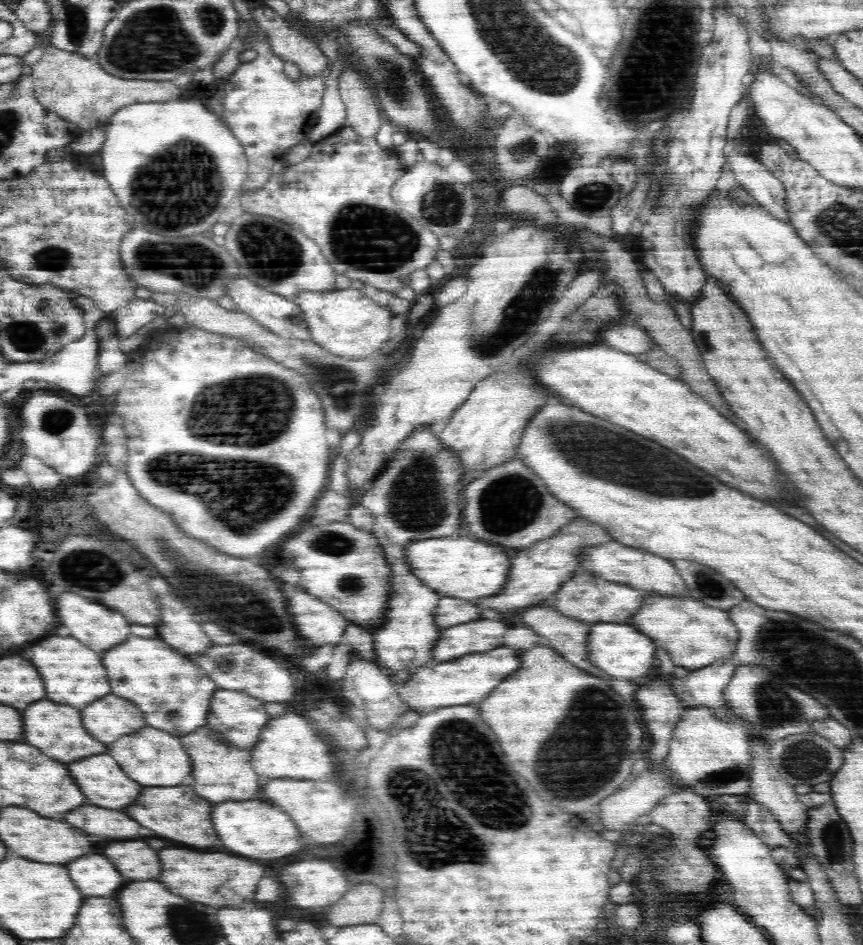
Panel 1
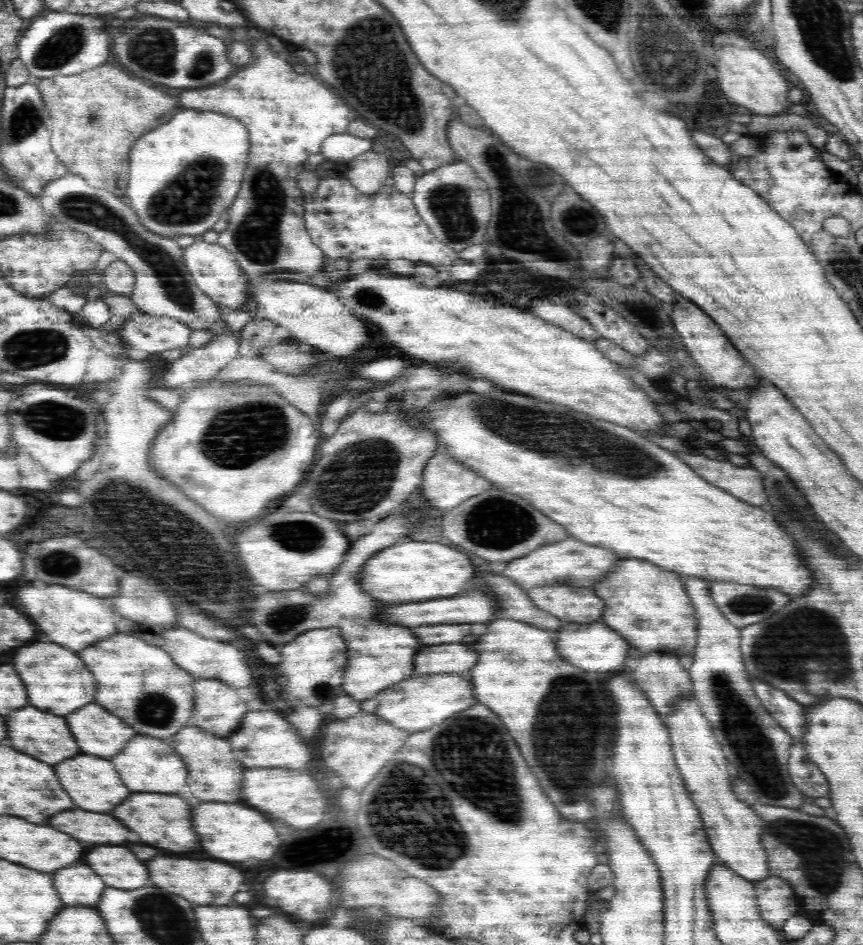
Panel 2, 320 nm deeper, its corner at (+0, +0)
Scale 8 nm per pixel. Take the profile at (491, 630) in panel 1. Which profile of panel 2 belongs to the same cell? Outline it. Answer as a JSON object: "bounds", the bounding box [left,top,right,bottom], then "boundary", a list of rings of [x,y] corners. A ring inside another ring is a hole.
{"bounds":[413,644,479,676],"boundary":[[[464,644],[424,646],[415,656],[413,676],[425,673],[466,673],[479,659],[479,653]]]}

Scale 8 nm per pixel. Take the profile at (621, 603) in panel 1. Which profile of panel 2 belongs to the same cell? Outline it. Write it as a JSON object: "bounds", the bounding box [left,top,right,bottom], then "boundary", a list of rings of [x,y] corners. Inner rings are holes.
{"bounds":[528,586,606,624],"boundary":[[[540,586],[528,590],[528,596],[538,608],[562,620],[580,624],[600,620],[606,601],[596,594],[598,593],[594,590],[590,592],[588,588],[572,590],[570,586]]]}

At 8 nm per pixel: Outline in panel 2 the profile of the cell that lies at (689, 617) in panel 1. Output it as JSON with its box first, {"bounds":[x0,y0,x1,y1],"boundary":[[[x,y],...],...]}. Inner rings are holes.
{"bounds":[594,559,699,656],"boundary":[[[640,559],[624,560],[616,576],[596,584],[594,591],[608,604],[604,624],[616,628],[632,646],[642,652],[682,656],[693,653],[699,640],[696,609],[686,591],[684,576]]]}

